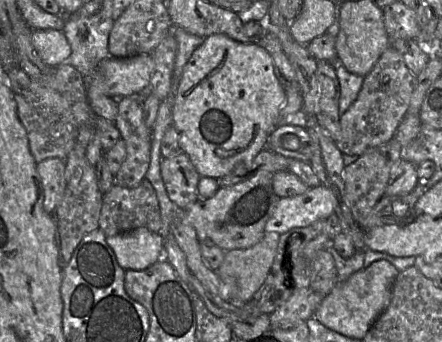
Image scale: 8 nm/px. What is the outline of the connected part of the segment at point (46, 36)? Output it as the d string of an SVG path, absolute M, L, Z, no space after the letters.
M33 30L31 43L39 58L46 65L55 67L64 62L69 62L72 50L62 30Z

